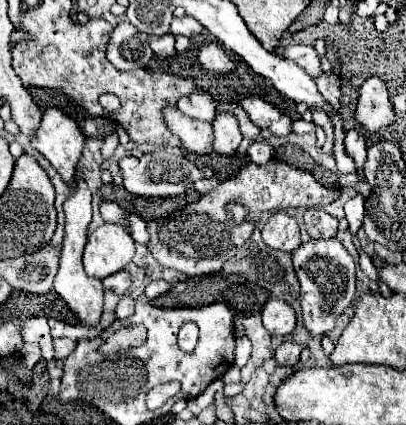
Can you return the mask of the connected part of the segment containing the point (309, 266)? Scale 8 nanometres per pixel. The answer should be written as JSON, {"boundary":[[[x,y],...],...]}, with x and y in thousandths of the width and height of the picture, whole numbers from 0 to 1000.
{"boundary":[[[830,560],[761,565],[722,593],[722,631],[741,668],[746,767],[766,791],[810,791],[825,753],[874,711],[874,616]]]}

